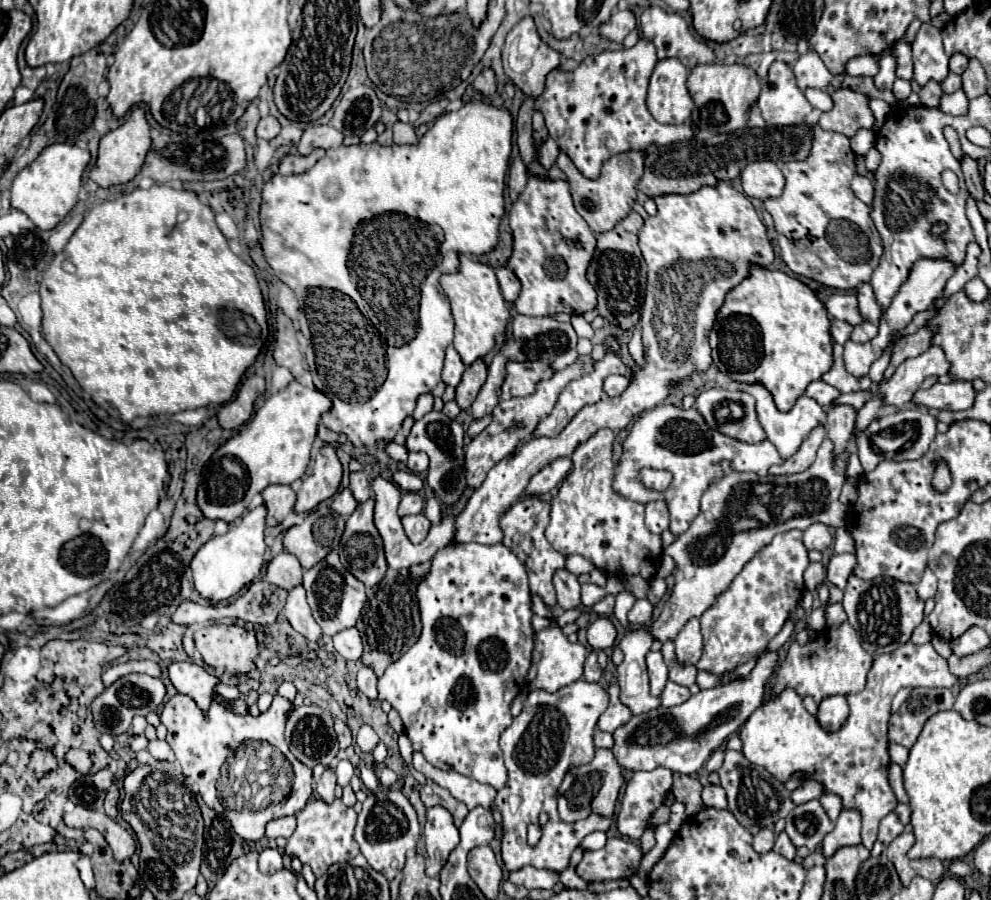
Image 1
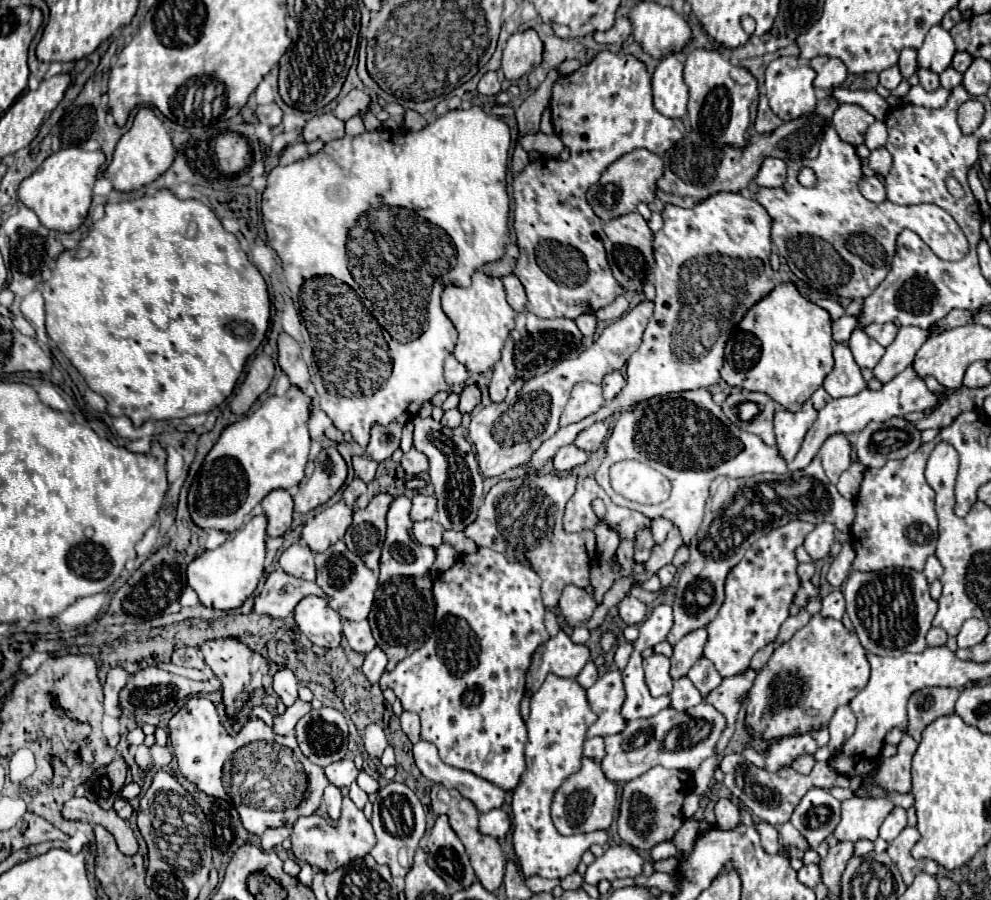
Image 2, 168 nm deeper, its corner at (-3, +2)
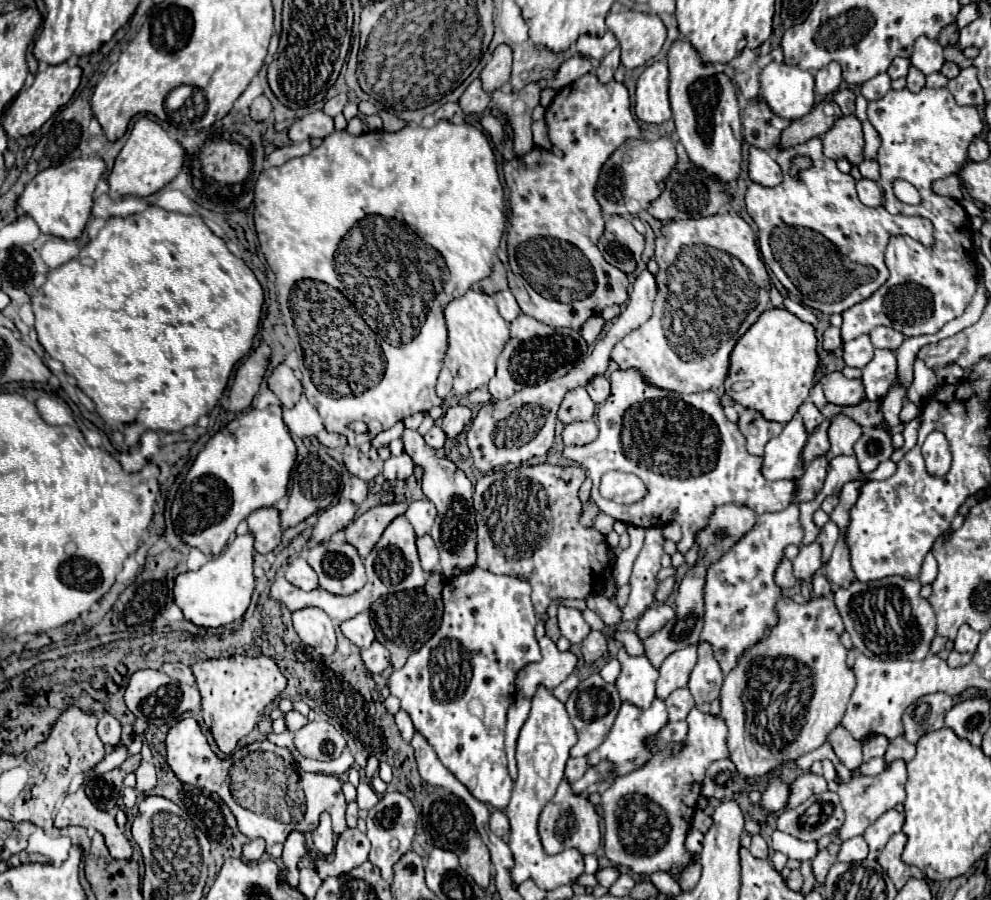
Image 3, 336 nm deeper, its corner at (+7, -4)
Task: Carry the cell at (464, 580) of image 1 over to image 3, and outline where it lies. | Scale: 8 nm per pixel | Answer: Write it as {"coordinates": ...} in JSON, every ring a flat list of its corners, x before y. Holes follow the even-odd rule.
{"coordinates":[[472,567,444,581,442,603,444,615,438,631,408,657,402,669,392,671,388,677,390,695,400,699,400,709,410,715,416,731,434,747,442,765,450,769,478,801,504,809,512,791,504,751,504,727,506,711,514,697,514,677,526,663,540,659,540,647,534,637,536,615,530,601,530,585,520,577,494,575,486,569]]}

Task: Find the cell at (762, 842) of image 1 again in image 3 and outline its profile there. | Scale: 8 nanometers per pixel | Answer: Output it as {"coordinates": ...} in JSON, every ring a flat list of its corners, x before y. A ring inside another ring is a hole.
{"coordinates":[[754,835,752,837,752,845,750,845,750,853,758,859,766,859,768,857,768,847,766,841,762,839,762,835]]}

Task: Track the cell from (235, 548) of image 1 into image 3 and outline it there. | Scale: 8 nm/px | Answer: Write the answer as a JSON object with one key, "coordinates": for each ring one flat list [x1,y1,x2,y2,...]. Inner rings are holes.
{"coordinates":[[236,535,226,549,202,565,198,571,186,571,176,577,174,601,184,617,198,627,220,627,240,619,254,591,254,535]]}

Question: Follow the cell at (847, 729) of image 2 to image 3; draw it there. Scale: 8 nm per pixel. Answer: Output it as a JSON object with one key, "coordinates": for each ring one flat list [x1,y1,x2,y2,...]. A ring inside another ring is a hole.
{"coordinates":[[838,725,830,735,828,743,832,745,836,757,846,765,850,771,862,763,862,743,858,743,842,725]]}

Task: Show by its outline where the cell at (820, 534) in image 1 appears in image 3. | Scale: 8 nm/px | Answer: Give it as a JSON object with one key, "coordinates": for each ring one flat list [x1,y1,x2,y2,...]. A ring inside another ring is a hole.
{"coordinates":[[814,541,810,545,800,547,798,557,792,561,794,575,800,581,808,581,822,567,822,547]]}

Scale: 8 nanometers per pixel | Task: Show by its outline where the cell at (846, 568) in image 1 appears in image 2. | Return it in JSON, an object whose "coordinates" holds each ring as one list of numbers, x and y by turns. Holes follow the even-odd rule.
{"coordinates":[[844,543,840,555,832,561,832,565,830,565,830,569,828,569,828,575,826,575,828,583,830,583,834,589,840,589,840,587,842,587,844,579,846,579,848,573,850,573,852,561,854,561,854,549,852,549,850,543]]}

